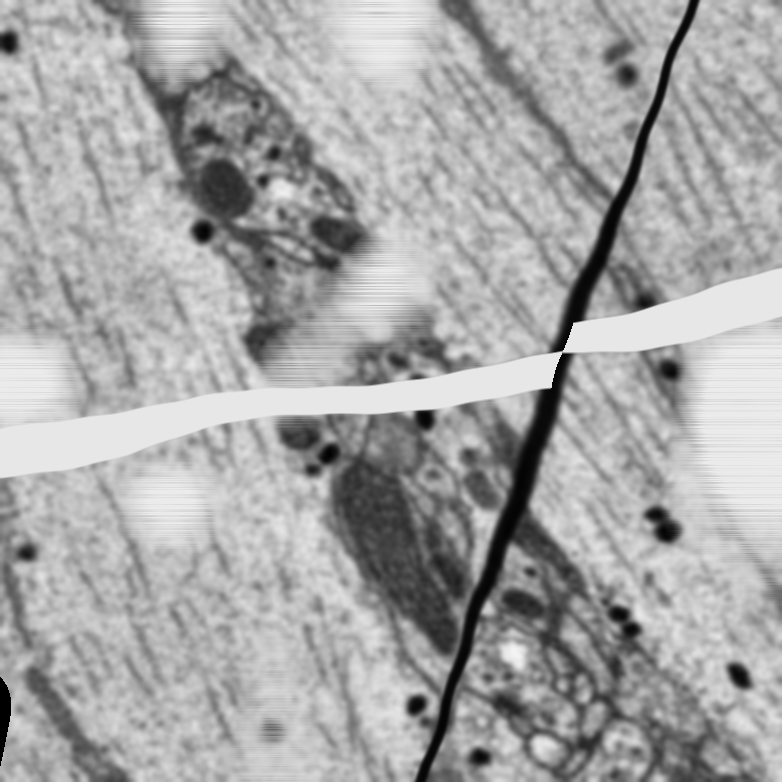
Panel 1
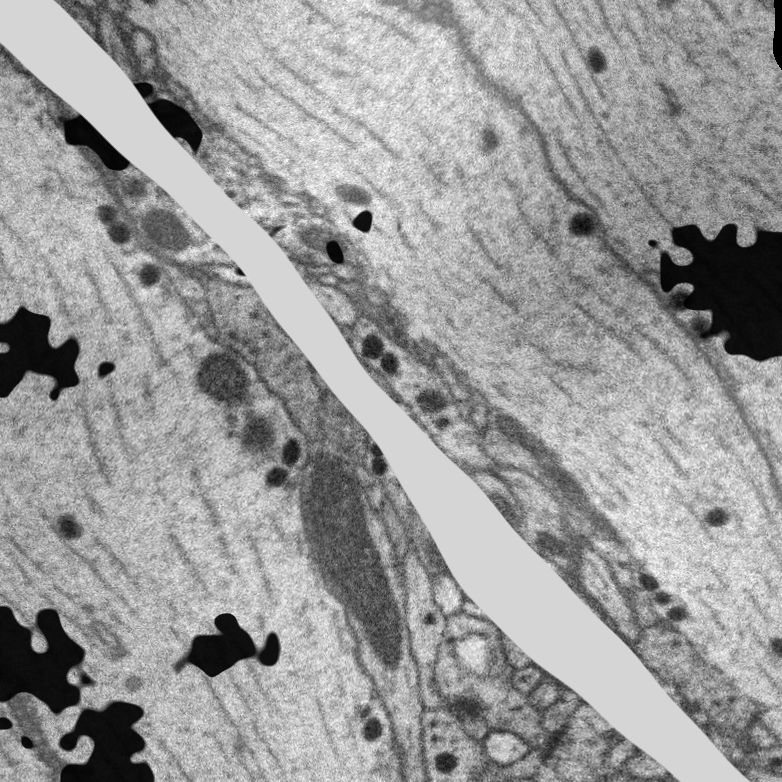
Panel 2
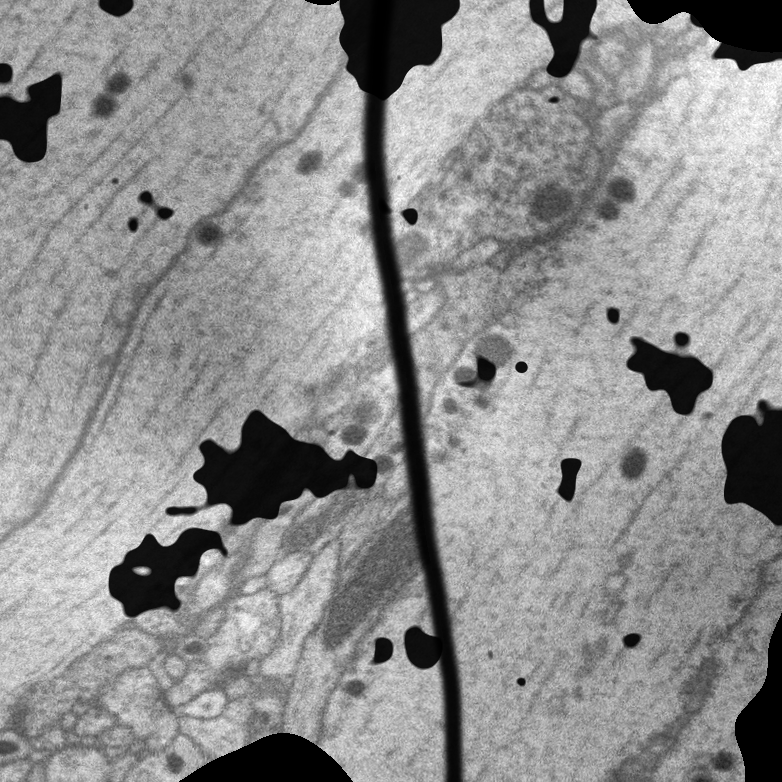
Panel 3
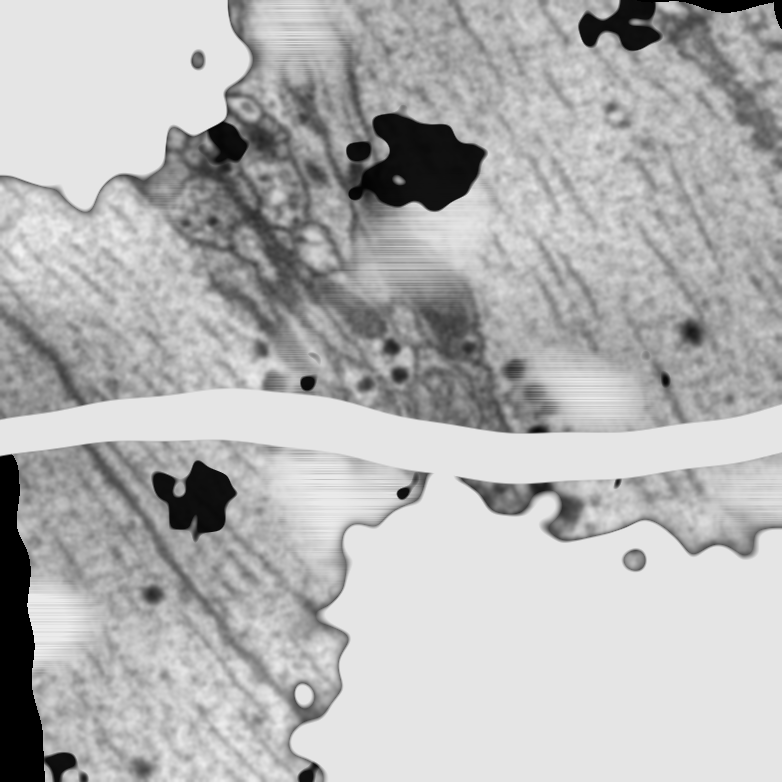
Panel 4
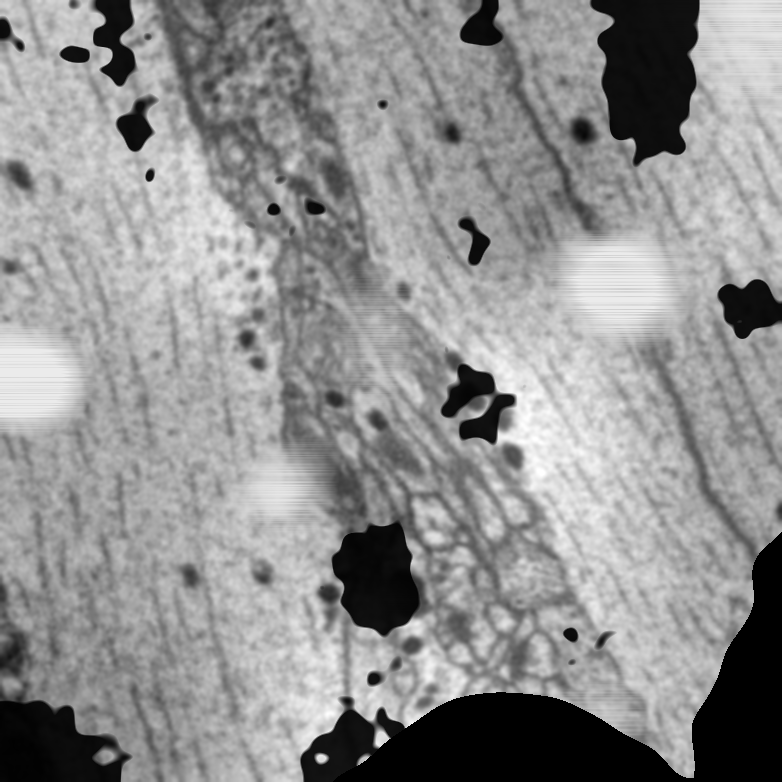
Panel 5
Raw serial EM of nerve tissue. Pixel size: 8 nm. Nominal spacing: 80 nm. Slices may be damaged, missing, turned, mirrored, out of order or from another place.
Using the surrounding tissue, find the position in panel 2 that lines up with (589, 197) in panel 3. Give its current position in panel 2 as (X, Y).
(133, 223)

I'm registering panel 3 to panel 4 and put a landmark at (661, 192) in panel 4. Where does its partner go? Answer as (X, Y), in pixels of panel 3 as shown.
(601, 613)

